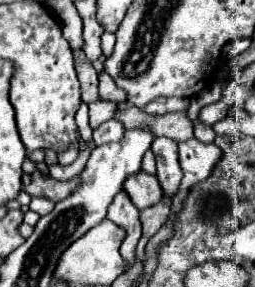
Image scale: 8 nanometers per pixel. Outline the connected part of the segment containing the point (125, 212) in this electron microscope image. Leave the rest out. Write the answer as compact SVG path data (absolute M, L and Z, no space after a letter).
M121 191L115 195L107 209L107 219L117 223L125 231L125 239L121 245L121 255L125 259L125 271L135 265L135 247L141 237L141 223L139 223L139 209L131 203L131 199Z

